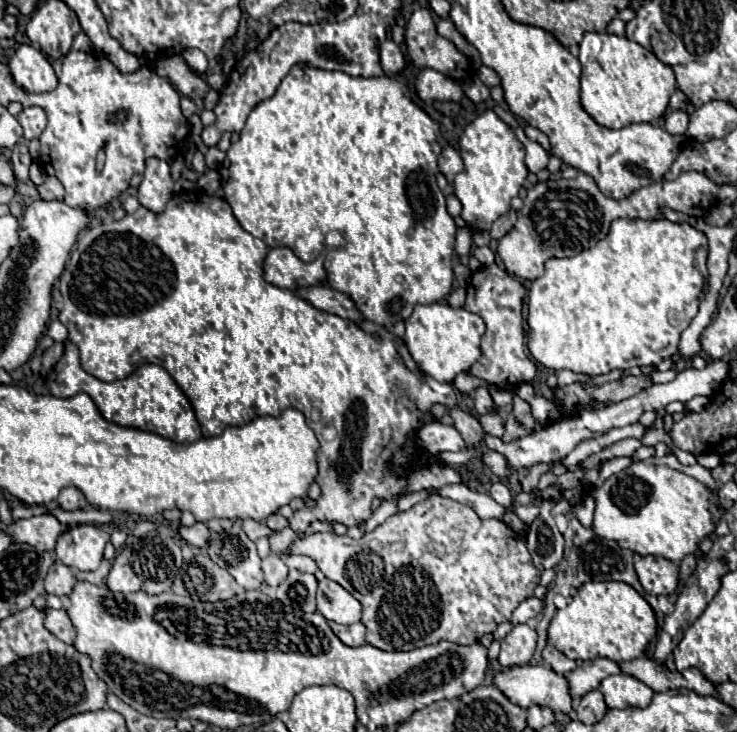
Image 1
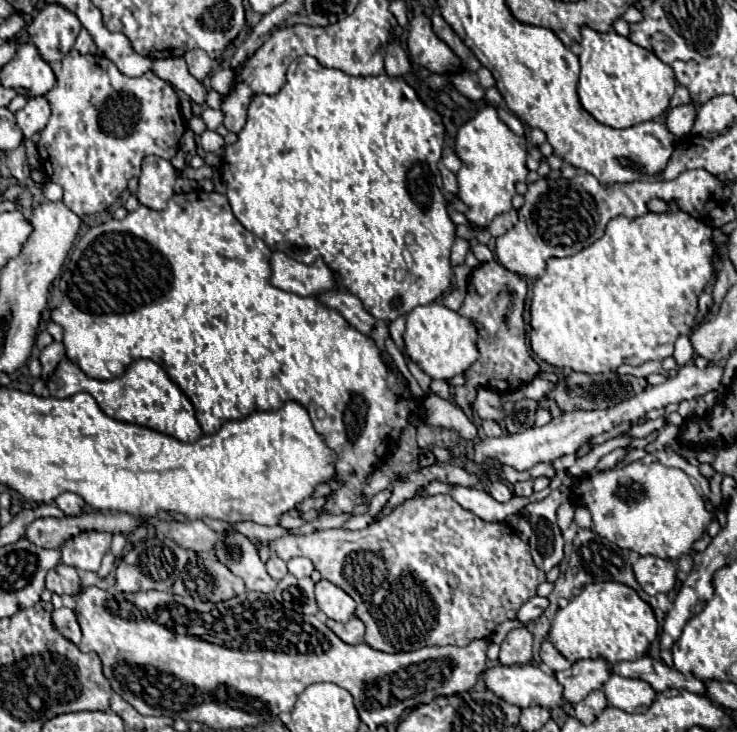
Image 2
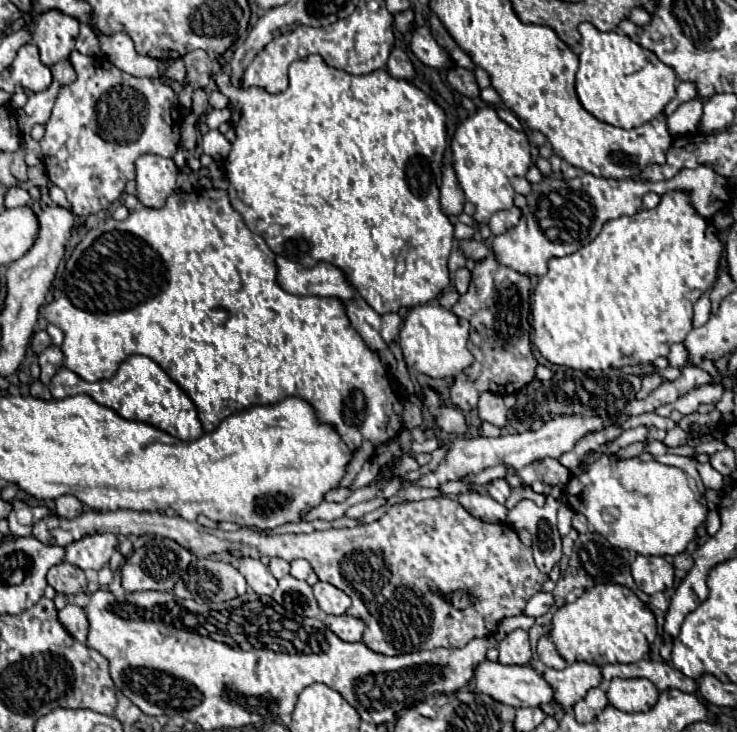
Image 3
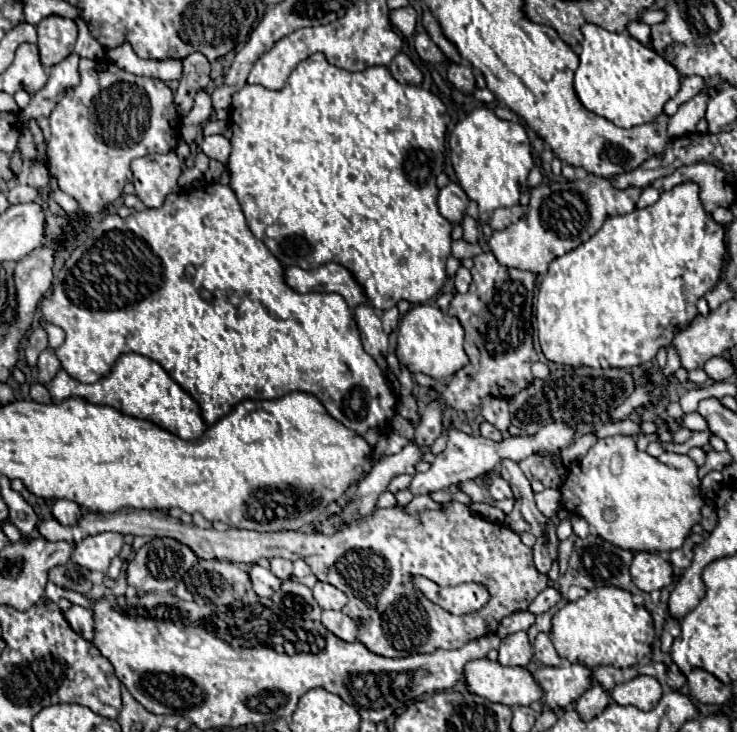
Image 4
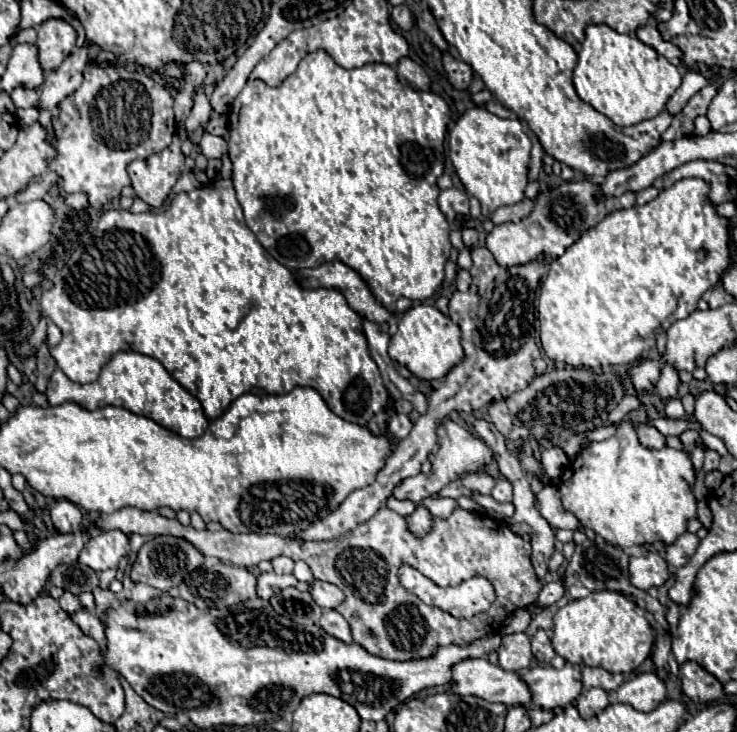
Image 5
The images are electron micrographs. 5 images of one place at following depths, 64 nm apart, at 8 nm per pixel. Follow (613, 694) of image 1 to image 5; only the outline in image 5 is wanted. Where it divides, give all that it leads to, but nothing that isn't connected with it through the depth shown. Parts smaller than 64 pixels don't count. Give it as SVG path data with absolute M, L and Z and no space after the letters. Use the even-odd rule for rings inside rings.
M654 672L636 674L618 688L616 700L640 712L652 712L666 700L666 684Z

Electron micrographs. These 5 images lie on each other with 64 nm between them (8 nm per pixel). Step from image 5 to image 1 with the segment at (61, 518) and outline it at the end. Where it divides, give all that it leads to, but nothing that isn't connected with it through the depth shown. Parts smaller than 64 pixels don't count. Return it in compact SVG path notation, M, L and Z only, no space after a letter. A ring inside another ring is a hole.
M64 488L64 490L60 492L60 496L58 496L56 502L58 502L58 506L60 506L62 510L68 510L68 512L86 508L86 498L84 498L84 494L82 494L80 490L76 490L76 488Z

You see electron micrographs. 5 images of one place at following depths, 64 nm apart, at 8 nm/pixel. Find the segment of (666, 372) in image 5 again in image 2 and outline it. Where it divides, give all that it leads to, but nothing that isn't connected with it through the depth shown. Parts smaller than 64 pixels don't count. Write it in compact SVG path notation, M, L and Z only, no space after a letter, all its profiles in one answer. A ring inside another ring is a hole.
M688 336L678 338L678 342L674 344L674 354L672 356L674 356L674 360L676 360L678 366L684 366L688 360L694 358L694 348L692 348Z

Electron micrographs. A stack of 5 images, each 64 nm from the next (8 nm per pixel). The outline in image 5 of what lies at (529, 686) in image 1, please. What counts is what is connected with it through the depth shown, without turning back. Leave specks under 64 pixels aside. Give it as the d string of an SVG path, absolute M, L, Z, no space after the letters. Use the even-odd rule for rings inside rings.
M466 658L454 664L450 692L472 694L488 702L502 702L506 706L530 702L530 690L520 676L490 664L488 658Z

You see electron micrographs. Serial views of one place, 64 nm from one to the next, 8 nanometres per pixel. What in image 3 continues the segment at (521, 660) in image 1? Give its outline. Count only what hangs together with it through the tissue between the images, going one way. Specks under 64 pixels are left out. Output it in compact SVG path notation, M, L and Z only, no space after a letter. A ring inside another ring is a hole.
M514 630L510 632L498 646L500 650L500 664L528 664L532 658L528 632L526 630Z

